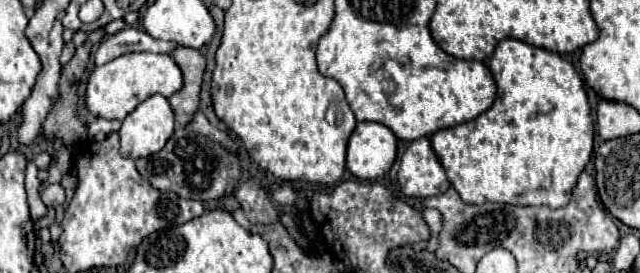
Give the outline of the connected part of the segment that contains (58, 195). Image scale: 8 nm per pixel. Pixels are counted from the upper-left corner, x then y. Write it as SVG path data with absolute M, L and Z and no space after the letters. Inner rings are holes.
M54 183L54 185L48 185L42 193L42 201L46 207L60 207L64 201L66 201L66 193L64 193L64 187L60 183Z

